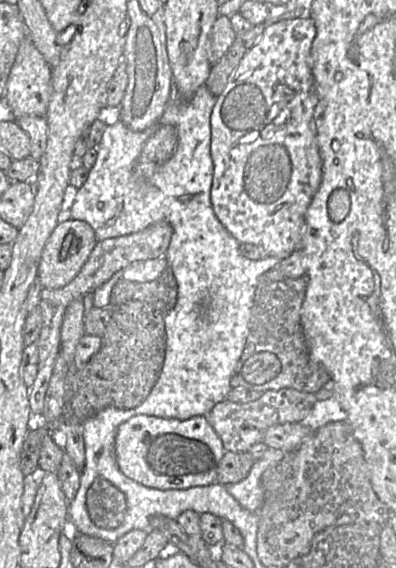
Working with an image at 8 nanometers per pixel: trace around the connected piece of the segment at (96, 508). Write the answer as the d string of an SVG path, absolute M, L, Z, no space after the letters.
M96 478L86 493L86 507L92 522L99 528L119 527L127 510L126 497L104 478Z

